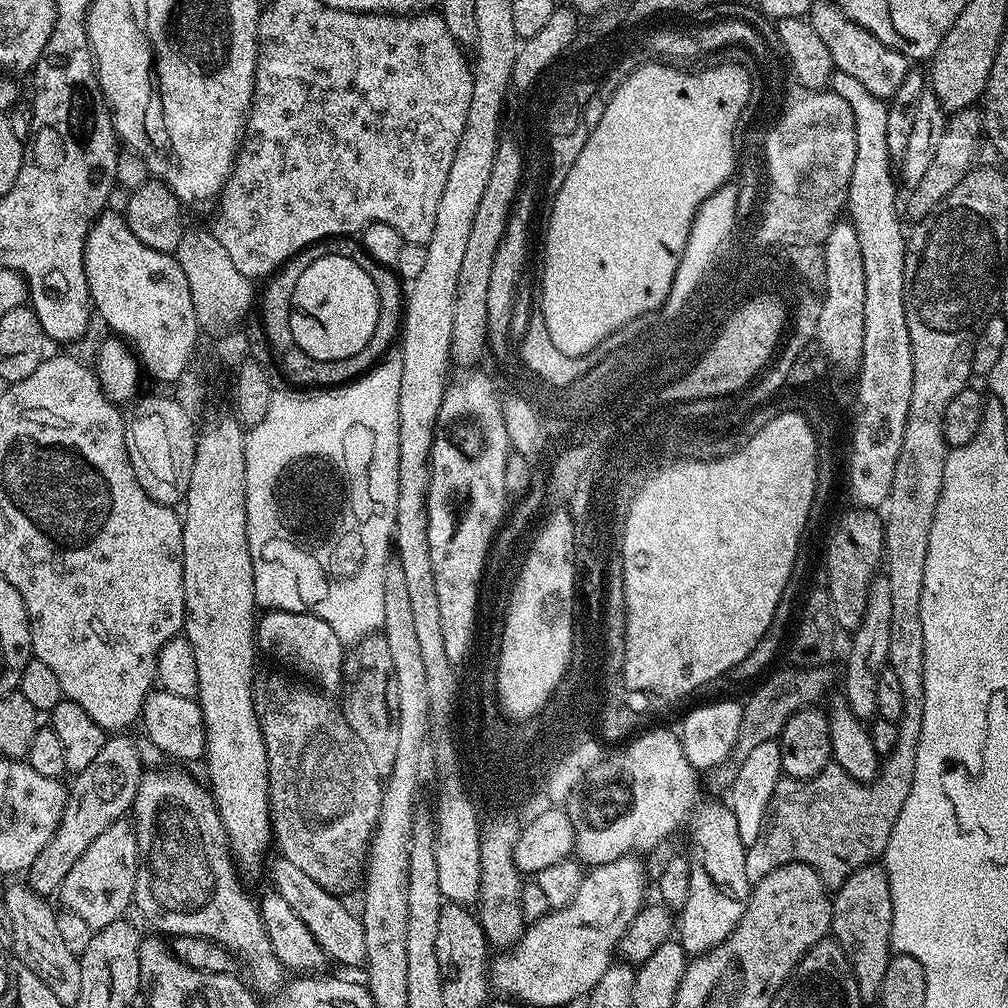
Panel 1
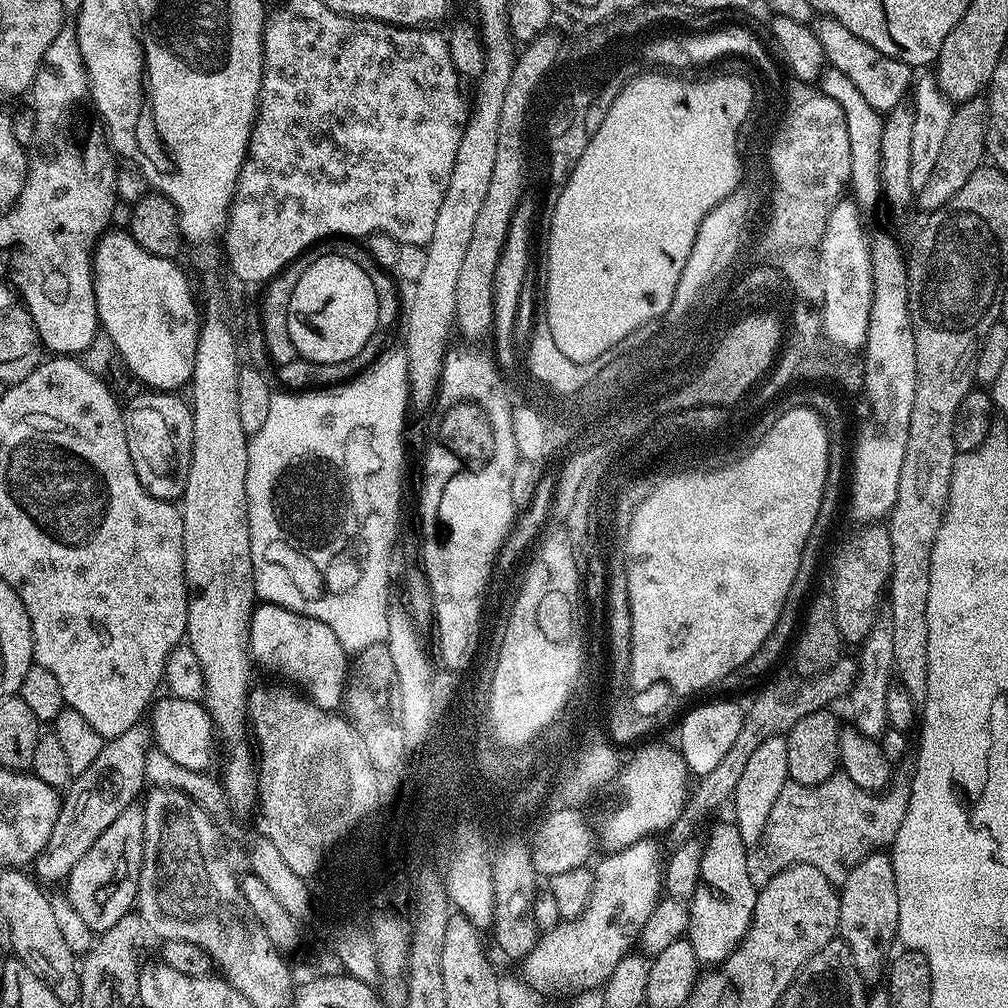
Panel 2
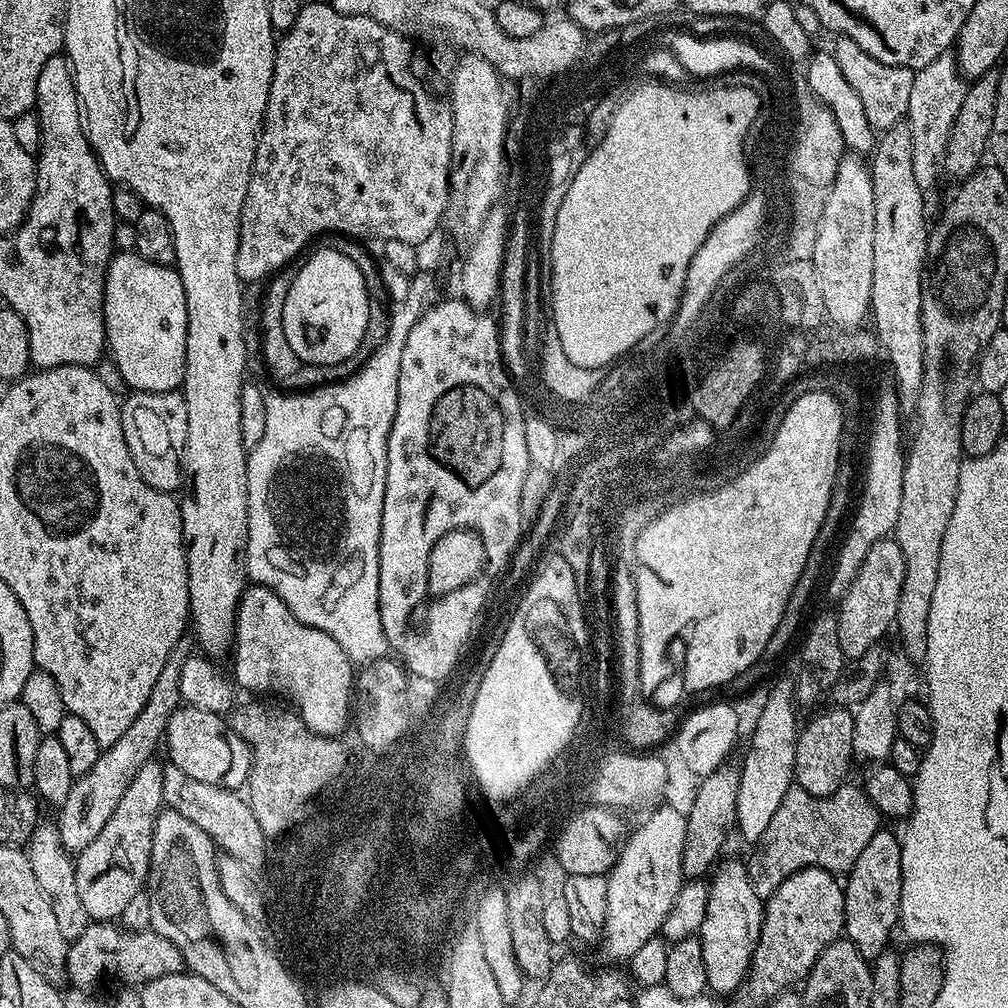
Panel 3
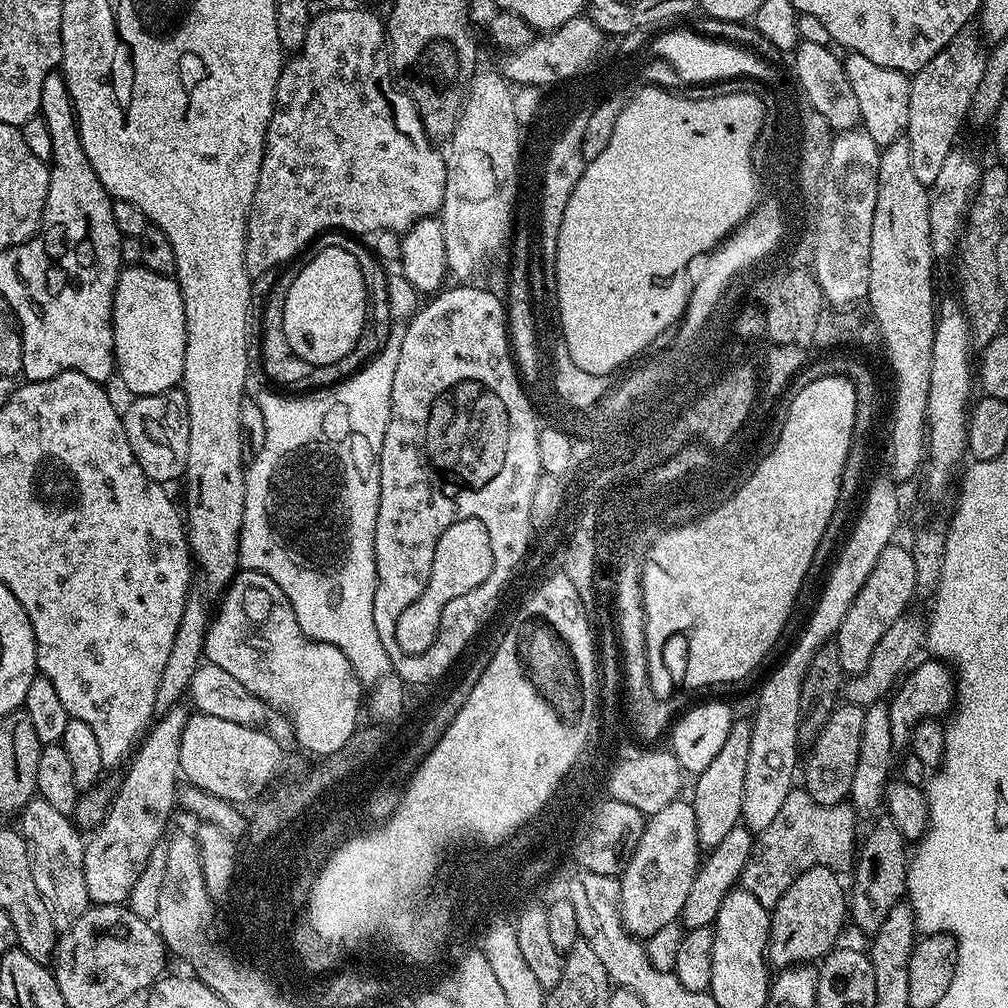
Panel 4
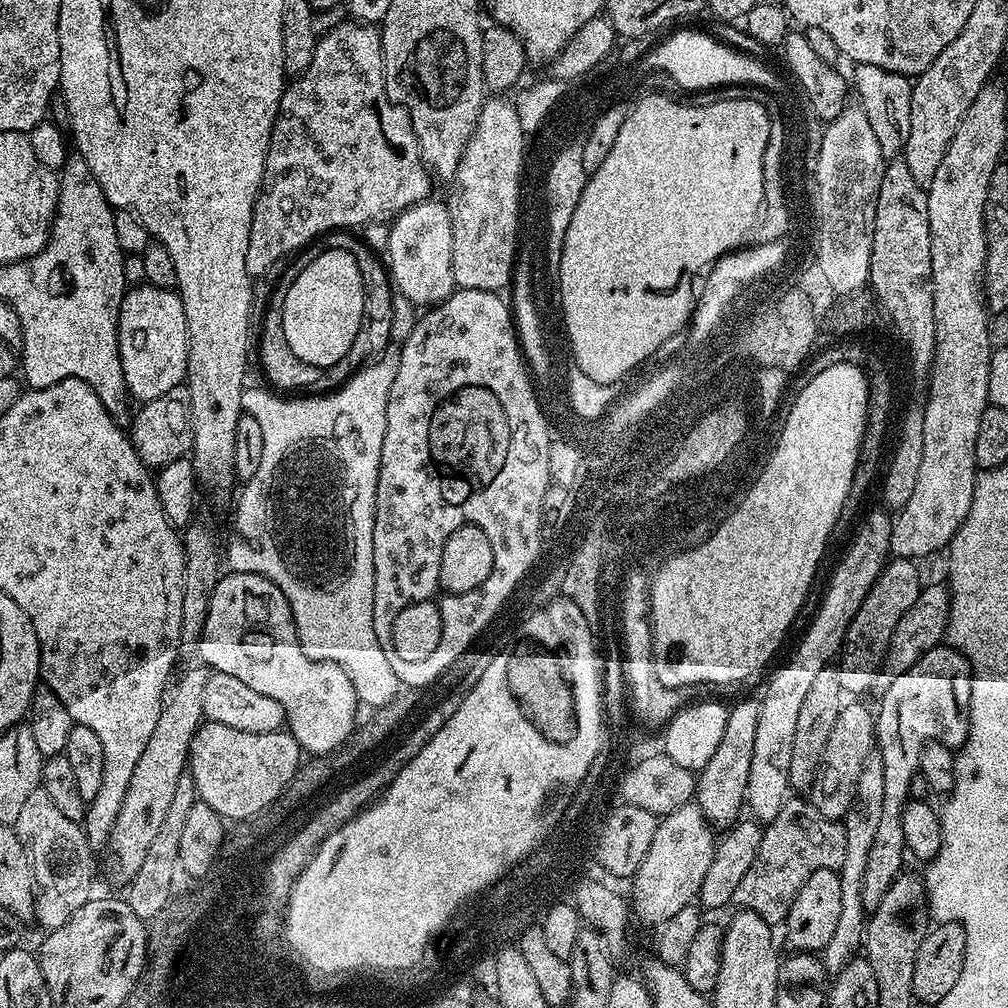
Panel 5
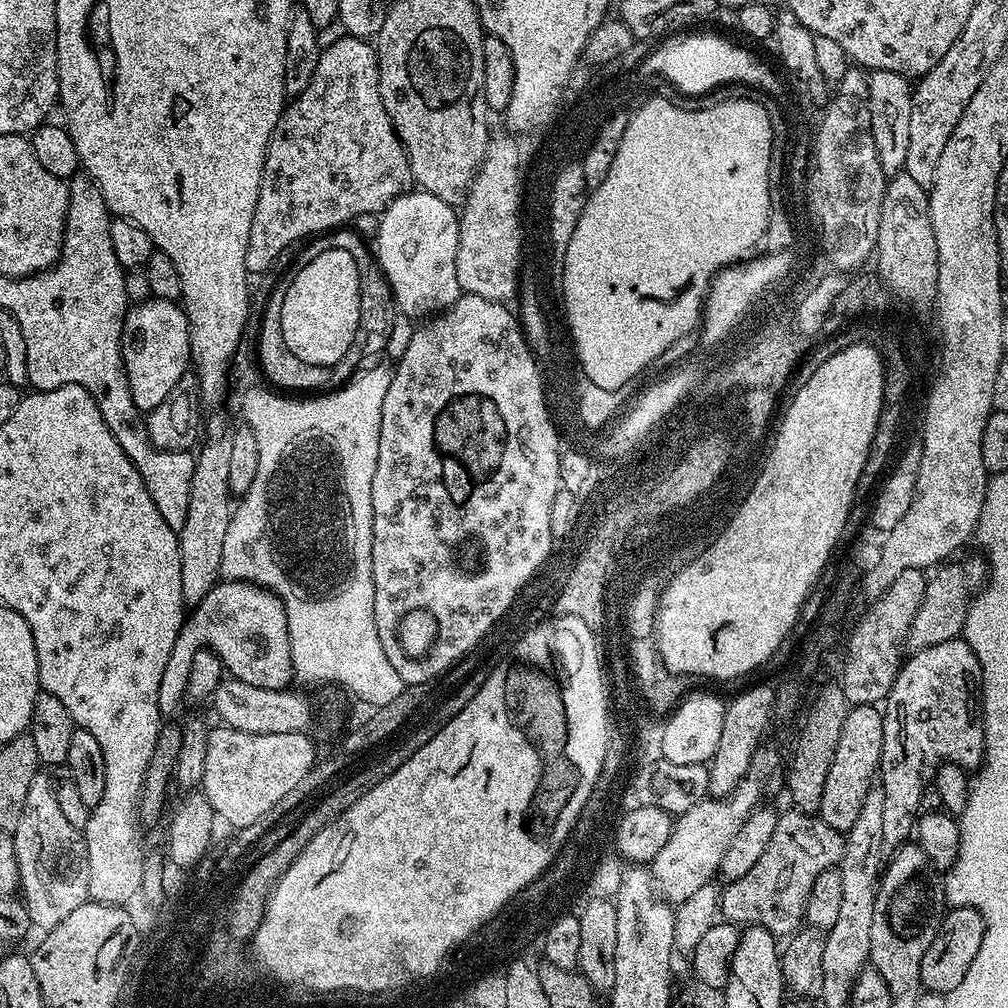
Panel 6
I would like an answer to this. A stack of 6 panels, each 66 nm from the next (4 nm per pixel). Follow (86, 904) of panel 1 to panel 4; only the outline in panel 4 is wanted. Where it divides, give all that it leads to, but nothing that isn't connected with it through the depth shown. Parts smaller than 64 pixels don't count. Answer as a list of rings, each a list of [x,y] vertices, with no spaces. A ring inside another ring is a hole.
[[[179,704],[163,713],[149,727],[127,765],[129,768],[120,789],[111,797],[107,816],[92,832],[97,831],[92,840],[90,836],[85,843],[84,873],[88,899],[92,904],[124,904],[152,850],[161,843],[166,822],[176,806],[179,747],[189,715],[189,709]]]

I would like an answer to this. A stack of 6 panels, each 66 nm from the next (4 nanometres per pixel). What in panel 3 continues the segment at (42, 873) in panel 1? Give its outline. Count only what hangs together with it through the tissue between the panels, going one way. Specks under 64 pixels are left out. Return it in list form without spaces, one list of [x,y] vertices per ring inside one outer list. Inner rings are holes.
[[[182,638],[178,641],[174,650],[170,650],[170,658],[166,658],[166,666],[162,666],[162,674],[158,674],[157,680],[154,681],[150,698],[146,698],[146,706],[142,706],[142,714],[138,714],[138,718],[130,722],[130,730],[126,730],[126,734],[122,734],[118,742],[101,751],[93,769],[73,781],[69,797],[59,807],[60,814],[56,818],[59,837],[69,853],[78,854],[94,842],[114,814],[119,799],[138,774],[138,770],[156,756],[156,747],[161,747],[164,731],[170,722],[170,714],[174,714],[174,710],[181,707],[182,662],[186,662],[186,658],[193,655],[193,652],[194,644],[191,639]]]

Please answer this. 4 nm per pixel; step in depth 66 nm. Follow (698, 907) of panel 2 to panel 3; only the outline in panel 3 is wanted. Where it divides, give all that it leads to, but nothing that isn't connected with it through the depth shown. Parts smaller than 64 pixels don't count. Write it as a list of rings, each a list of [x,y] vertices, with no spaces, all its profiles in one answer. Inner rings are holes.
[[[743,859],[726,860],[715,869],[716,877],[715,872],[711,877],[706,918],[702,918],[698,935],[702,942],[702,958],[706,961],[708,988],[713,993],[732,994],[744,983],[748,967],[752,965],[752,955],[756,943],[760,941],[760,931],[764,925],[765,901],[754,894],[747,863]]]

